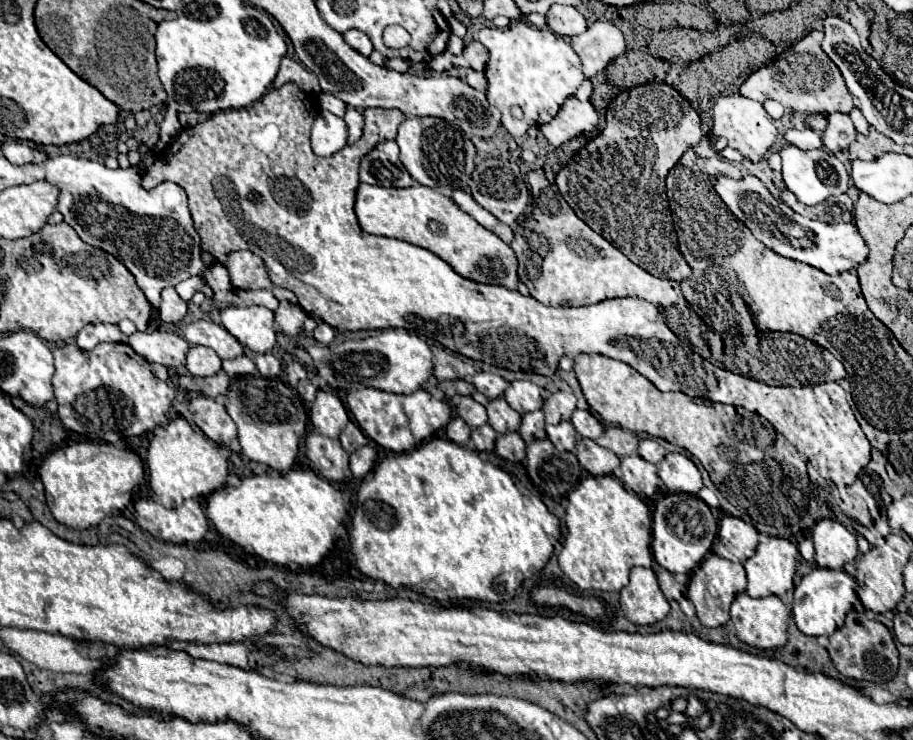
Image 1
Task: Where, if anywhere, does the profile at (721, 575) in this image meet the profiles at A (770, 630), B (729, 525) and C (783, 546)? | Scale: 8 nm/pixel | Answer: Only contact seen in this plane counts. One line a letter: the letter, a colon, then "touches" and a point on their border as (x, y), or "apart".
A: touches (732, 603)
B: touches (726, 558)
C: touches (746, 577)

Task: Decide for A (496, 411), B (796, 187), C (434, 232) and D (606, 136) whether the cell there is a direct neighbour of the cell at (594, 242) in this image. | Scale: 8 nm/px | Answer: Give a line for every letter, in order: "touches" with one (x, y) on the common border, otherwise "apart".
A: apart
B: apart
C: touches (517, 261)
D: touches (608, 240)

